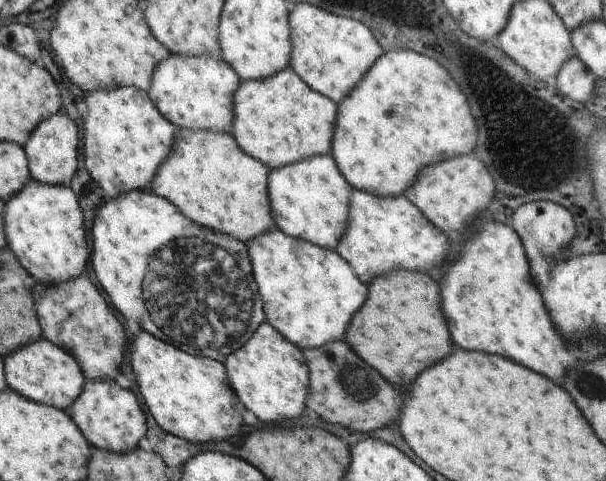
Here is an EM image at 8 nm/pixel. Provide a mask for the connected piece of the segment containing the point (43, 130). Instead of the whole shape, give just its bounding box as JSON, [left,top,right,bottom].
[23,111,79,187]

